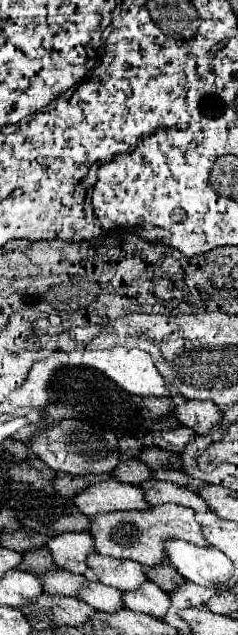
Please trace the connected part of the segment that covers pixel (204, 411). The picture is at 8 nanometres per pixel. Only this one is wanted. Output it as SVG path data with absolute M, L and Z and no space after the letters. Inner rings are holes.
M184 401L172 409L176 419L198 435L206 435L220 421L218 407L210 401Z

